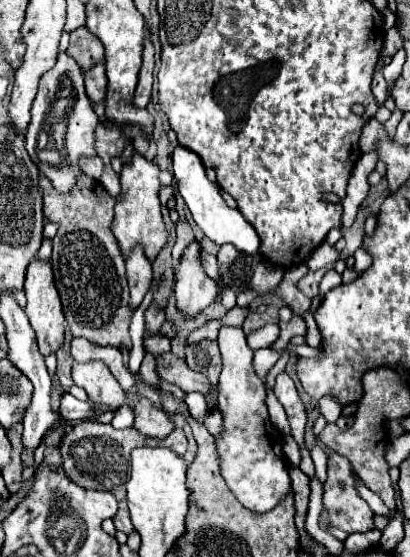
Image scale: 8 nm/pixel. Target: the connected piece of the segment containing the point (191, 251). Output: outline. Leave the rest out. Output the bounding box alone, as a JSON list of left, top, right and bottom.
[176,242,218,318]

